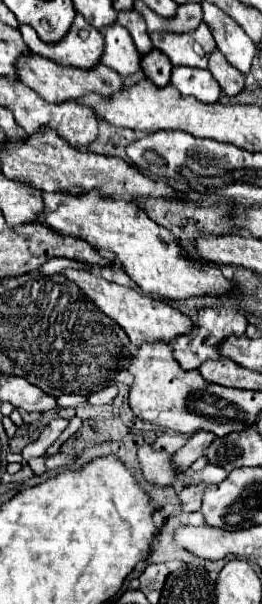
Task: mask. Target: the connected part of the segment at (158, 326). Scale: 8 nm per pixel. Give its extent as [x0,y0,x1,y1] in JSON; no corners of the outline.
[64,269,194,347]

